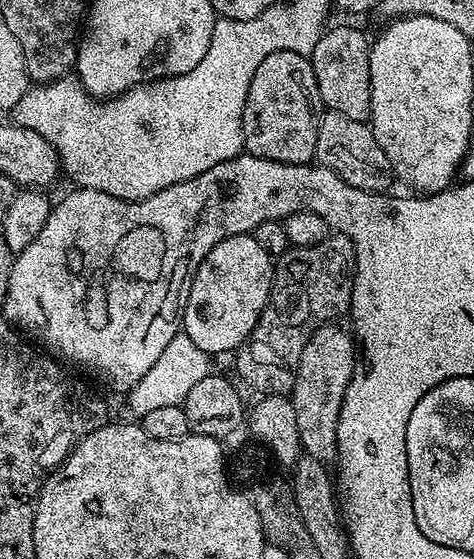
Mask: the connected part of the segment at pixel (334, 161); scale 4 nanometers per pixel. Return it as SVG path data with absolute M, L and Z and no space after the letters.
M326 111L317 121L317 154L316 163L335 170L343 182L368 192L385 192L395 177L383 146L375 142L372 127L364 120L347 118L347 114Z

